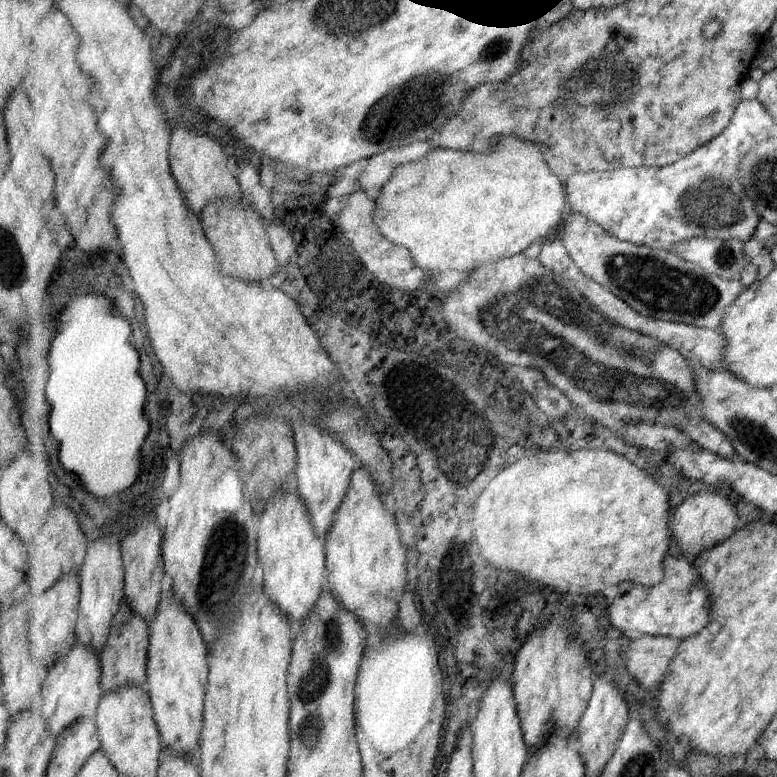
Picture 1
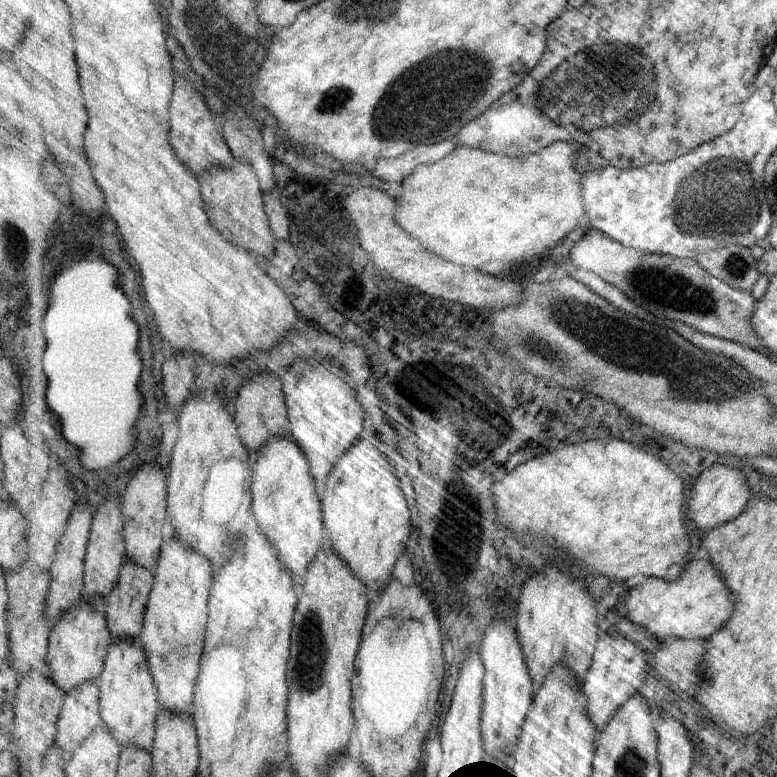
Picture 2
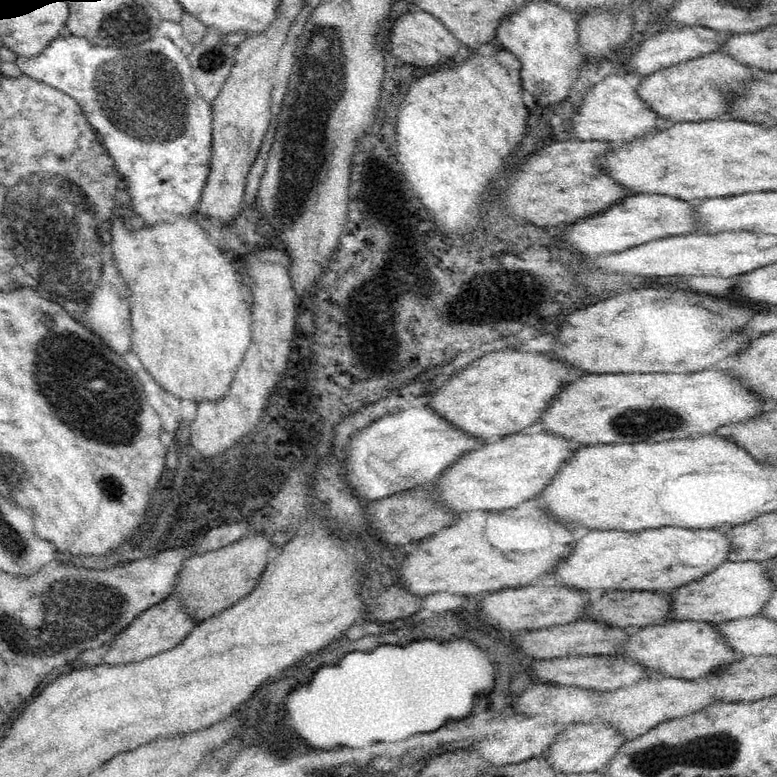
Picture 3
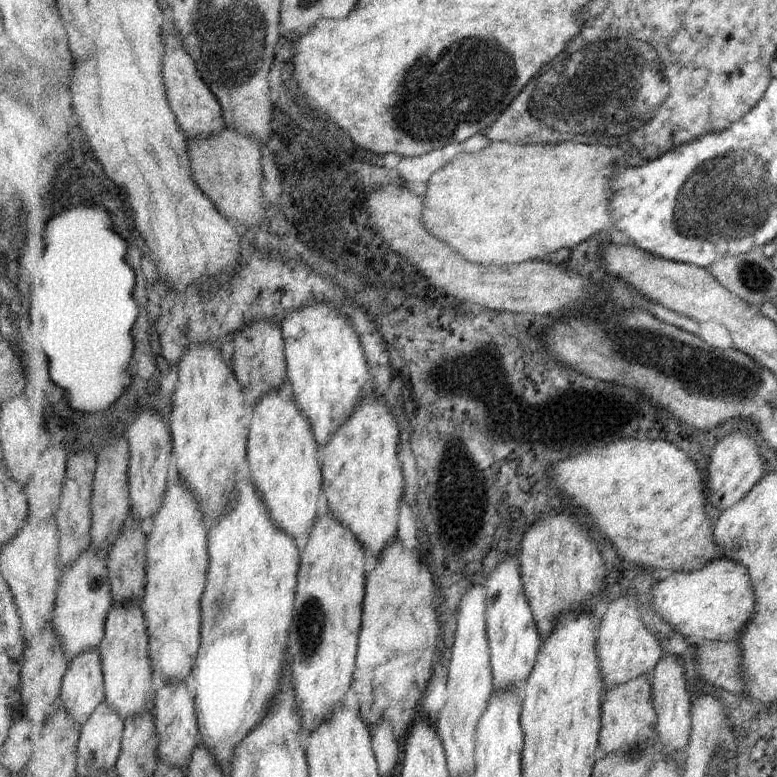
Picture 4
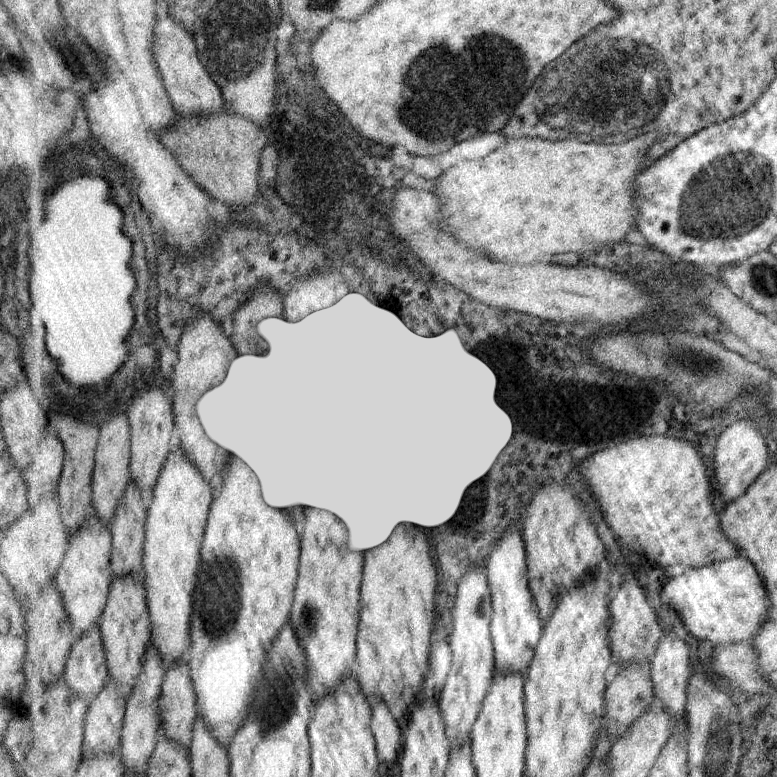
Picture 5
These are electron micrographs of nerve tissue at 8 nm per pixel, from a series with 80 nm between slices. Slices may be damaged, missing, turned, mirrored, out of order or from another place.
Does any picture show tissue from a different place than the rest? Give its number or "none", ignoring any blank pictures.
none

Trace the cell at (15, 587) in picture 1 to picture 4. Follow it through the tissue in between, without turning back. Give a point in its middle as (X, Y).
(1, 509)

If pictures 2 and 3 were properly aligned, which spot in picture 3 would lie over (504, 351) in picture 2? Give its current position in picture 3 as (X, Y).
(331, 282)

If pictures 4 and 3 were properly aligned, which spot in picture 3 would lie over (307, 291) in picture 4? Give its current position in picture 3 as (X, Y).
(307, 486)

